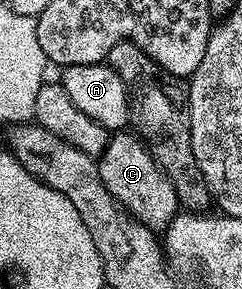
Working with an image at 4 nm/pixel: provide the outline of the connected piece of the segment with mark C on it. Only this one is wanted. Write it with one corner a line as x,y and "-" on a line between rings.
118,132
111,137
104,152
97,155
96,161
100,180
104,180
104,188
112,192
112,196
122,205
123,210
127,210
147,229
155,232
165,231
167,224
179,213
180,203
176,188
172,188
172,180
168,180
166,173
151,156
149,146
133,132

